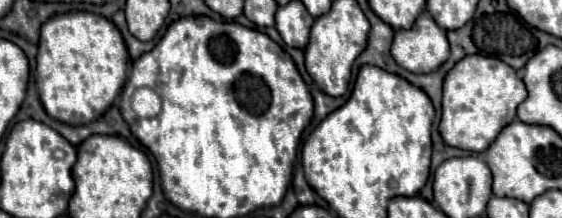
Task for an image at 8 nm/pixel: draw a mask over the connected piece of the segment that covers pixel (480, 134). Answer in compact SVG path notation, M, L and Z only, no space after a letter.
M465 55L445 75L443 117L439 123L439 133L451 147L481 153L495 141L499 131L515 119L517 105L525 97L525 83L523 79L519 79L513 67L495 57Z

